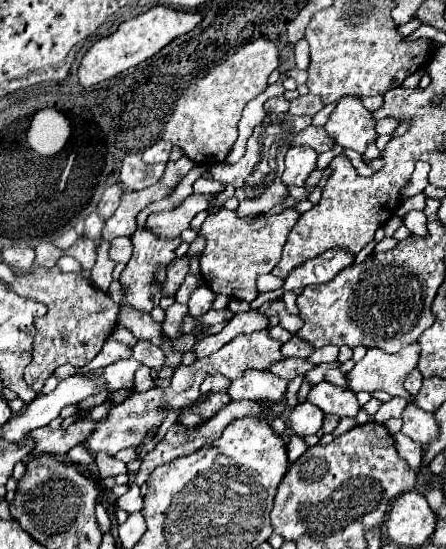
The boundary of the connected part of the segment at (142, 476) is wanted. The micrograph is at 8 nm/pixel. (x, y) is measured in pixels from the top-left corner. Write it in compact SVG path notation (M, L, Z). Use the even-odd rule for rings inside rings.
M230 401L230 403L228 403L226 407L222 407L212 419L204 421L202 425L198 425L198 427L194 427L194 429L188 429L188 427L184 427L184 425L172 425L172 427L168 429L166 437L156 445L156 449L150 451L150 453L146 453L146 455L142 457L142 465L140 465L140 471L138 471L134 483L140 487L142 483L148 481L148 475L150 475L156 467L160 467L160 465L164 465L164 463L168 463L168 461L174 461L176 457L182 457L182 455L186 455L186 453L192 453L194 449L200 449L200 447L202 447L204 443L208 443L208 441L214 441L216 437L220 437L220 433L226 429L228 423L232 423L234 419L240 419L240 417L264 417L264 415L262 415L262 411L260 411L260 405L254 403L254 401Z

